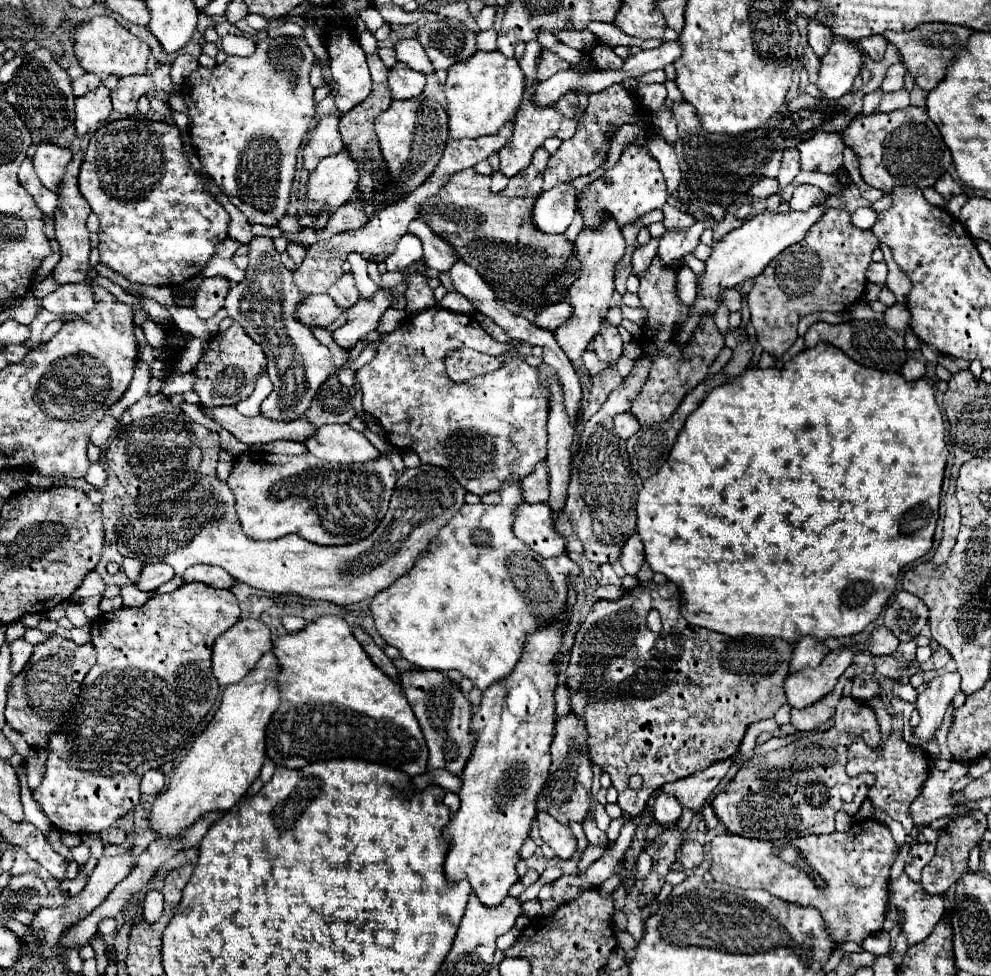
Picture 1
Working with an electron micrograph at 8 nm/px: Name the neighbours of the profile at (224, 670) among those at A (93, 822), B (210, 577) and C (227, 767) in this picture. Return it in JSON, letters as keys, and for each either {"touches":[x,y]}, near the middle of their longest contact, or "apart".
{"A":{"touches":[211,654]},"B":"apart","C":{"touches":[248,672]}}

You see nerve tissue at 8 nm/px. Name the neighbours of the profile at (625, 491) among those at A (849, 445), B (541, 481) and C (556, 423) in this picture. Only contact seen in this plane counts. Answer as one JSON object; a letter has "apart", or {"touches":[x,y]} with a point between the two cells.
{"A":{"touches":[635,506]},"B":"apart","C":{"touches":[566,492]}}

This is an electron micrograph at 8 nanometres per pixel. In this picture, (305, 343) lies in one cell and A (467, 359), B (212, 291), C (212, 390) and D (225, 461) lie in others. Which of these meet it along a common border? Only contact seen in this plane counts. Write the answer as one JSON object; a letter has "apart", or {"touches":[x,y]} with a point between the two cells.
{"A":"apart","B":{"touches":[226,296]},"C":{"touches":[254,341]},"D":"apart"}

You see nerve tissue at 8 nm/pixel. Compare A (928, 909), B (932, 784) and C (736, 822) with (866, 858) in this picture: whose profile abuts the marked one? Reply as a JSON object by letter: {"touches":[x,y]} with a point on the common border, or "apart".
{"A":{"touches":[888,891]},"B":"apart","C":{"touches":[749,837]}}

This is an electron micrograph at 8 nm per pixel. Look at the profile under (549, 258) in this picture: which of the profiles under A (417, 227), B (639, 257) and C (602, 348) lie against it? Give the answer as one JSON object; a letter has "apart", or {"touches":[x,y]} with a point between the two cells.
{"A":{"touches":[442,239]},"B":"apart","C":"apart"}

